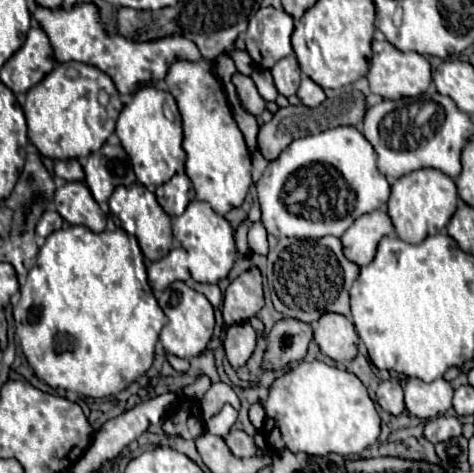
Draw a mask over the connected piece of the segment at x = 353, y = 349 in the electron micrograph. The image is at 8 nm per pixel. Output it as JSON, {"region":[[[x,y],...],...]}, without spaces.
{"region":[[[326,313],[316,325],[314,339],[322,353],[334,361],[352,361],[358,355],[358,333],[350,319],[338,313]]]}

